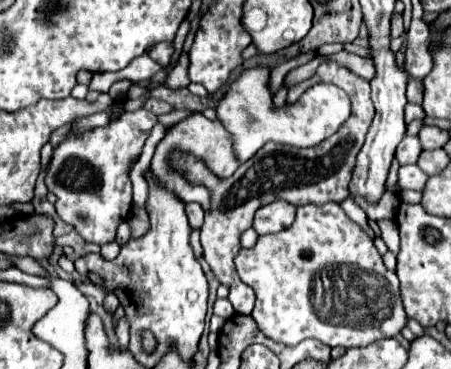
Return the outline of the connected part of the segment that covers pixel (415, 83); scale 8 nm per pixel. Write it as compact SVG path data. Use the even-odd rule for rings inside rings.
M410 79L408 81L408 91L406 91L406 97L410 103L420 103L422 101L422 81L420 79Z

